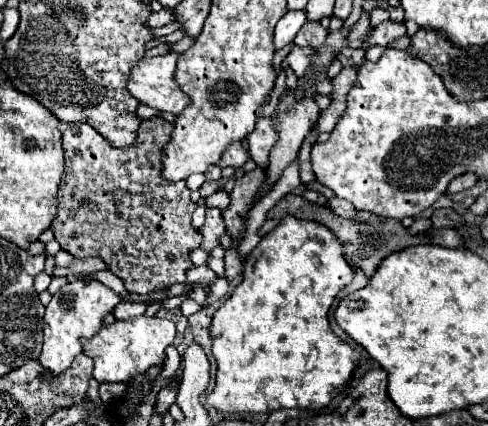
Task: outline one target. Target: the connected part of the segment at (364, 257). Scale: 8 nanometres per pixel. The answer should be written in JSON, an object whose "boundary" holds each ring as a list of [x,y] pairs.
{"boundary":[[[286,195],[284,199],[280,199],[280,203],[276,203],[270,211],[268,211],[268,217],[266,217],[266,223],[262,225],[262,229],[258,231],[260,237],[264,237],[266,233],[270,233],[280,221],[284,215],[294,215],[294,217],[300,217],[300,219],[310,219],[310,221],[318,221],[322,225],[326,225],[344,245],[344,253],[346,253],[346,259],[350,265],[360,265],[362,271],[366,273],[366,277],[372,277],[372,273],[376,271],[376,267],[380,265],[382,259],[386,259],[390,253],[396,253],[400,249],[406,249],[410,245],[420,245],[424,243],[424,239],[428,239],[426,235],[410,235],[408,229],[404,229],[400,225],[400,221],[396,219],[380,219],[378,215],[374,213],[368,213],[368,211],[360,211],[356,215],[356,219],[342,219],[338,215],[334,215],[330,209],[326,207],[320,207],[320,205],[314,205],[310,201],[306,201],[304,197],[300,195]]]}

